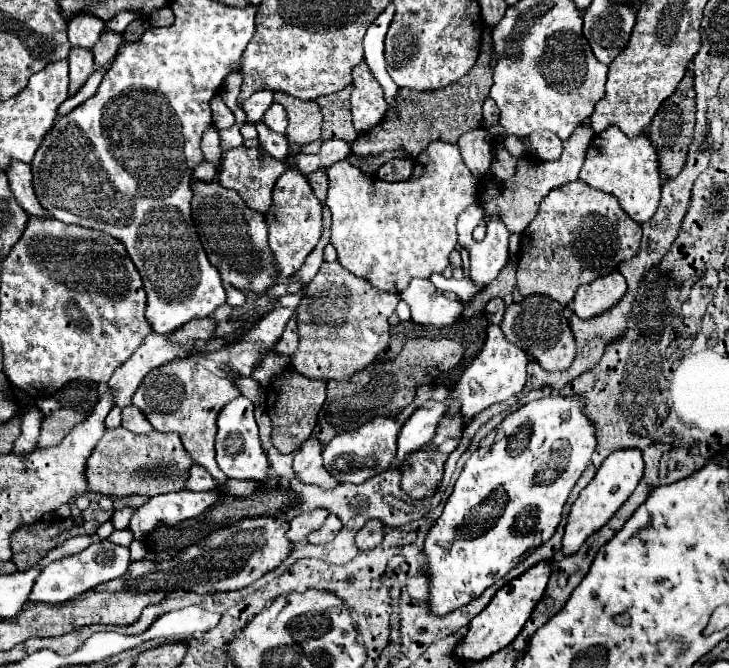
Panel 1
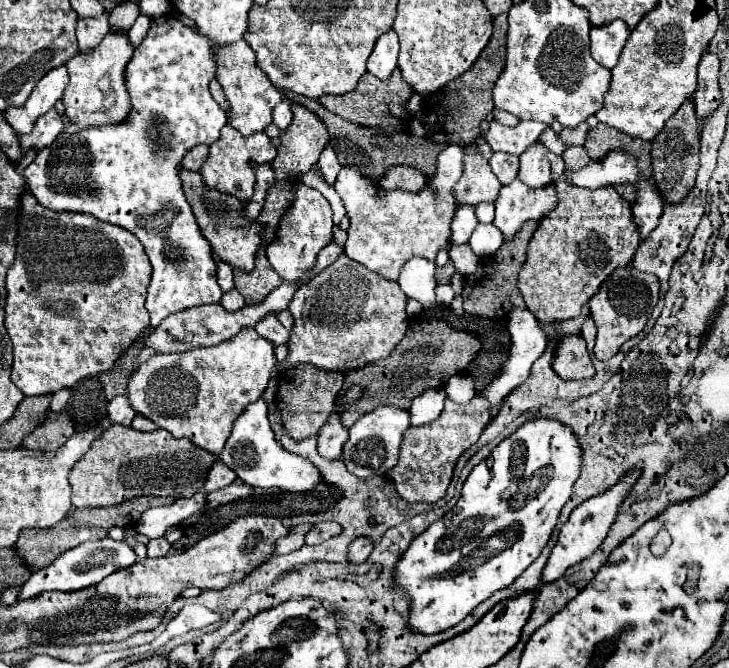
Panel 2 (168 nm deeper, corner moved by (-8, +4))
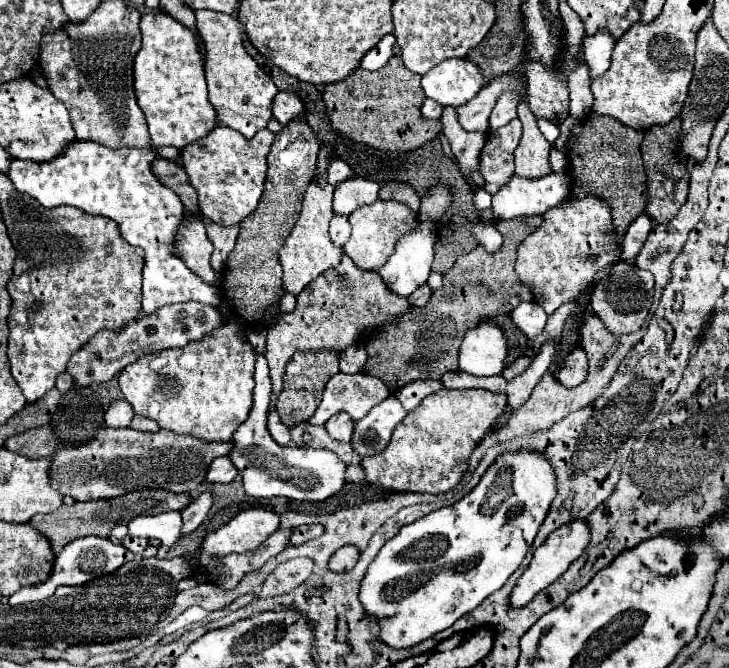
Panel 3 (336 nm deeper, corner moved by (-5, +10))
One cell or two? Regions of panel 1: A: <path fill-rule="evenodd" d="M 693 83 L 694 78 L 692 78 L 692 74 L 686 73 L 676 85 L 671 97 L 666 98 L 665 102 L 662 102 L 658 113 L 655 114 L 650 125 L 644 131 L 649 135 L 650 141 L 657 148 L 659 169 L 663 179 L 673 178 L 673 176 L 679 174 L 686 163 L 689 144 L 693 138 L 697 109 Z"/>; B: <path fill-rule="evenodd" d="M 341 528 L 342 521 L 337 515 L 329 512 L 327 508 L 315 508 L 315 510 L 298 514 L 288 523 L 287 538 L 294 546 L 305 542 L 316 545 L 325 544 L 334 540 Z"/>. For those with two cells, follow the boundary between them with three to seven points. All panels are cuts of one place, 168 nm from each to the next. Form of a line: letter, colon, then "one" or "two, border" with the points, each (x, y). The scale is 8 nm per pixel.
A: one
B: two, border (331, 513), (306, 537), (306, 541)

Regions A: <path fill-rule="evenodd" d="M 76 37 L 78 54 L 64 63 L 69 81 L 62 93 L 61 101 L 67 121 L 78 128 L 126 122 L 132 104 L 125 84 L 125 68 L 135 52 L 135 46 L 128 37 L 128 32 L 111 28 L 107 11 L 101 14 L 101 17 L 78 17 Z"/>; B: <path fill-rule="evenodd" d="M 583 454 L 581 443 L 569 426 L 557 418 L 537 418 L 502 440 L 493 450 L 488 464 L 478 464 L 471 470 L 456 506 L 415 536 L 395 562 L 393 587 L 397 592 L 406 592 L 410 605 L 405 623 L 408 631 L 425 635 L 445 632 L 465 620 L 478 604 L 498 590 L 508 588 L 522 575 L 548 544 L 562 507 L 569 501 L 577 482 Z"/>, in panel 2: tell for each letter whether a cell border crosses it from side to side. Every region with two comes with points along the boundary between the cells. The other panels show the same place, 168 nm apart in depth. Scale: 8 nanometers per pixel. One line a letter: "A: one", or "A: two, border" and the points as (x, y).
A: two, border (110, 26), (105, 35), (90, 51), (79, 51)
B: one

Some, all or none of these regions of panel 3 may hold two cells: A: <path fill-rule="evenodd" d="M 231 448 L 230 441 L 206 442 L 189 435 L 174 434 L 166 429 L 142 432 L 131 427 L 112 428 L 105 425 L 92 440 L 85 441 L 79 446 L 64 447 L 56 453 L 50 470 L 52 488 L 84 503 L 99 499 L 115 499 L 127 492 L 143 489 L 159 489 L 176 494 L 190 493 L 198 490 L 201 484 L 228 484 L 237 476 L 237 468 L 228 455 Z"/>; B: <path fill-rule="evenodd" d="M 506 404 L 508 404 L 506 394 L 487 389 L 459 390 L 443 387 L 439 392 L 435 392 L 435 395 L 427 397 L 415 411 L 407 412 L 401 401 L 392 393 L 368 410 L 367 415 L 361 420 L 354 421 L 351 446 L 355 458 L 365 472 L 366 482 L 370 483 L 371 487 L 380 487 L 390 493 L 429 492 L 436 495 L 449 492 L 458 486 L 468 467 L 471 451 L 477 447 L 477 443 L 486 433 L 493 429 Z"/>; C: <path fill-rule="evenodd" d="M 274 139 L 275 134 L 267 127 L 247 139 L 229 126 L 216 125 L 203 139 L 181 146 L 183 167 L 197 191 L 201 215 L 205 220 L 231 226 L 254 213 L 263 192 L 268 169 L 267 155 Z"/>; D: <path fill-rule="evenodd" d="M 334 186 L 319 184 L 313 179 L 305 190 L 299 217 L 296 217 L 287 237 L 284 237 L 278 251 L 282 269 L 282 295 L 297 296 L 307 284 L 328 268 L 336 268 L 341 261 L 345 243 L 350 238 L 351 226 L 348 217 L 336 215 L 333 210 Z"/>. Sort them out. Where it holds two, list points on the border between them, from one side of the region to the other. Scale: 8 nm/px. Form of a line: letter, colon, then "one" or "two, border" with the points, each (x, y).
A: two, border (227, 455), (219, 455), (208, 466), (205, 475), (206, 482)
B: two, border (408, 412), (394, 427), (389, 442), (380, 452), (358, 460)
C: one
D: two, border (334, 213), (330, 218), (328, 235), (329, 239), (342, 249)

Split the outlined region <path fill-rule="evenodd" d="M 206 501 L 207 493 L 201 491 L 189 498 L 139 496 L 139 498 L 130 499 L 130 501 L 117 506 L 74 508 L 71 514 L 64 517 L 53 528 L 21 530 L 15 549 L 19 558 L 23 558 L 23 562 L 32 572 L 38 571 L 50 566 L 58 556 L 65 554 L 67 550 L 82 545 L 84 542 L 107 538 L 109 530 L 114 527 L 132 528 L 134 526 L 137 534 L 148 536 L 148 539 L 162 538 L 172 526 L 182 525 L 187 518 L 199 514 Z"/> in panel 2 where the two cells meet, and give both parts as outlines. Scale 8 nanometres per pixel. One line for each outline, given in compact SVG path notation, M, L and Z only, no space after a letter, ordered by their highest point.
M201 491L189 498L175 499L173 504L165 507L148 508L138 520L135 530L148 539L162 538L172 526L182 525L187 518L199 514L206 501L207 493Z
M139 496L139 498L130 499L130 501L117 506L74 508L71 514L64 517L53 528L25 528L25 530L21 530L15 549L19 558L23 558L23 562L28 565L32 572L38 571L50 566L58 556L65 554L67 550L82 545L84 542L107 538L109 530L114 527L135 527L143 512L148 508L165 507L174 502L175 499L172 497Z

